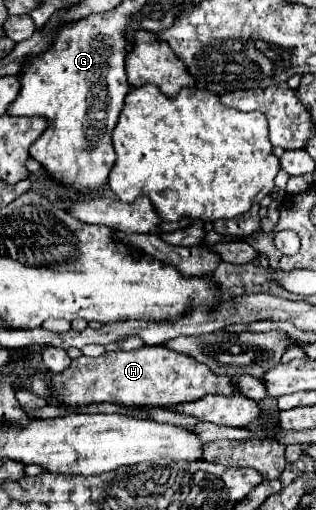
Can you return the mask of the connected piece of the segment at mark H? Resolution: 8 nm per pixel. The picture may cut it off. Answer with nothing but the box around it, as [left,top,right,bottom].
[53,347,235,407]

